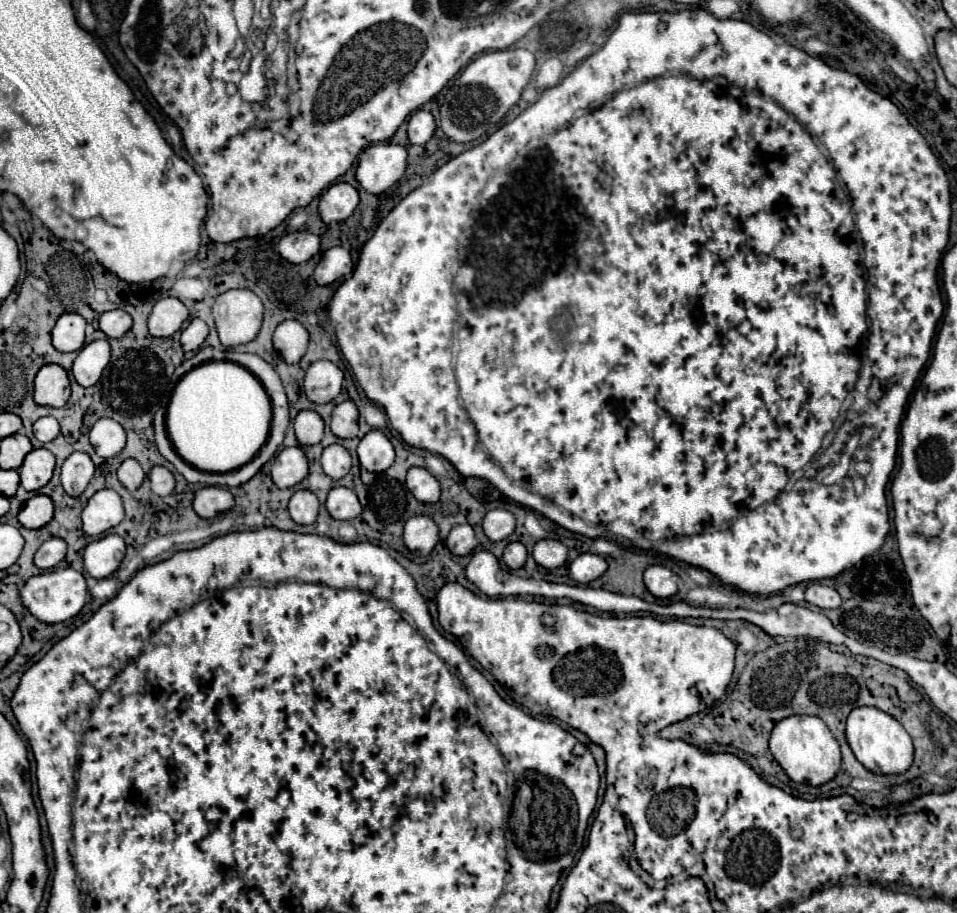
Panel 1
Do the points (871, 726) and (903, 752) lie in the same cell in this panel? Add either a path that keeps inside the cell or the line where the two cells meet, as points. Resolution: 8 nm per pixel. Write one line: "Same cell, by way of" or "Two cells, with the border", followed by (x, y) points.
Same cell, by way of (886, 742)

